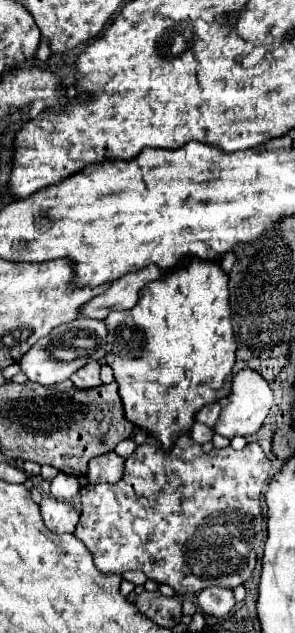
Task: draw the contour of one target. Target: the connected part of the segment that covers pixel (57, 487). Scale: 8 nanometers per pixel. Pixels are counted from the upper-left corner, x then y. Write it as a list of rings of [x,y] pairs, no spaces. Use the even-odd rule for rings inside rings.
[[[57,474],[55,480],[51,482],[51,494],[57,498],[57,500],[63,500],[63,502],[69,502],[71,498],[75,498],[81,490],[81,484],[75,476],[69,476],[69,474]]]

